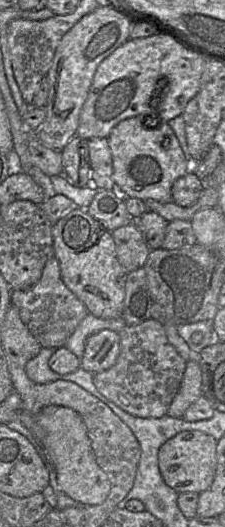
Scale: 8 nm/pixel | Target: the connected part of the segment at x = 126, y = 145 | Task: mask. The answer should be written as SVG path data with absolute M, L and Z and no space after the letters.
M146 114L138 115L121 121L118 125L116 125L112 129L110 135L108 136L107 139L111 150L112 162L113 162L113 180L119 192L123 192L125 195L127 195L130 198L138 198L143 201L156 200L158 202L164 202L164 203L173 202L172 193L171 193L172 185L179 177L187 174L192 170L192 161L188 161L186 159L176 135L174 134L172 128L167 123L161 122L161 124L158 127L155 127L155 125L159 123L159 121L154 120L152 122L152 125L148 126L147 123L143 121L145 116L150 116L150 115Z

